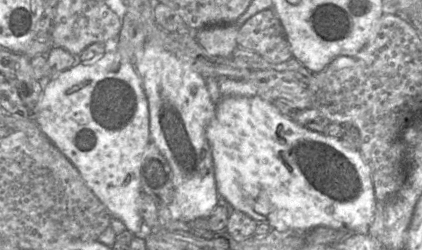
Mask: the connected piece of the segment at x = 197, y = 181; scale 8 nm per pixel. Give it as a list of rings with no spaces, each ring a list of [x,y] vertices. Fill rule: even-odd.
[[[146,39],[140,58],[133,61],[148,100],[150,132],[152,141],[170,164],[173,174],[174,199],[167,206],[172,212],[172,220],[191,221],[208,218],[218,206],[214,163],[210,145],[206,138],[206,128],[215,115],[216,105],[210,98],[206,81],[192,66],[157,44],[149,44]]]

